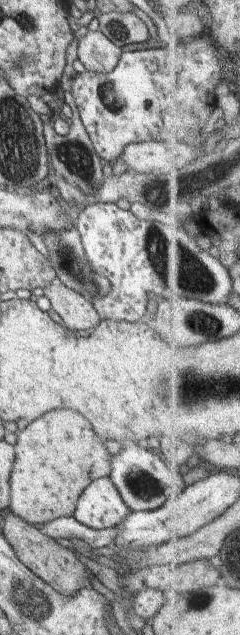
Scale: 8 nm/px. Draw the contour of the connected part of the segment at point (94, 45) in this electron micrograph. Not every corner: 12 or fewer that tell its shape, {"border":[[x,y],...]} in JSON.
{"border":[[98,29],[80,38],[90,72],[109,73],[123,51]]}

